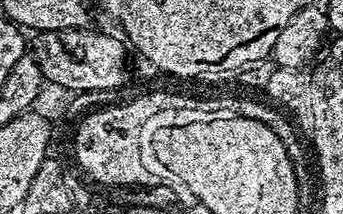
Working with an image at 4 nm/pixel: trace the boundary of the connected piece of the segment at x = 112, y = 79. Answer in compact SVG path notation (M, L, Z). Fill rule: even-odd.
M75 28L61 32L42 32L35 37L34 57L45 81L66 86L77 94L108 92L111 88L123 86L124 79L128 76L128 56L124 53L125 41L92 31Z

